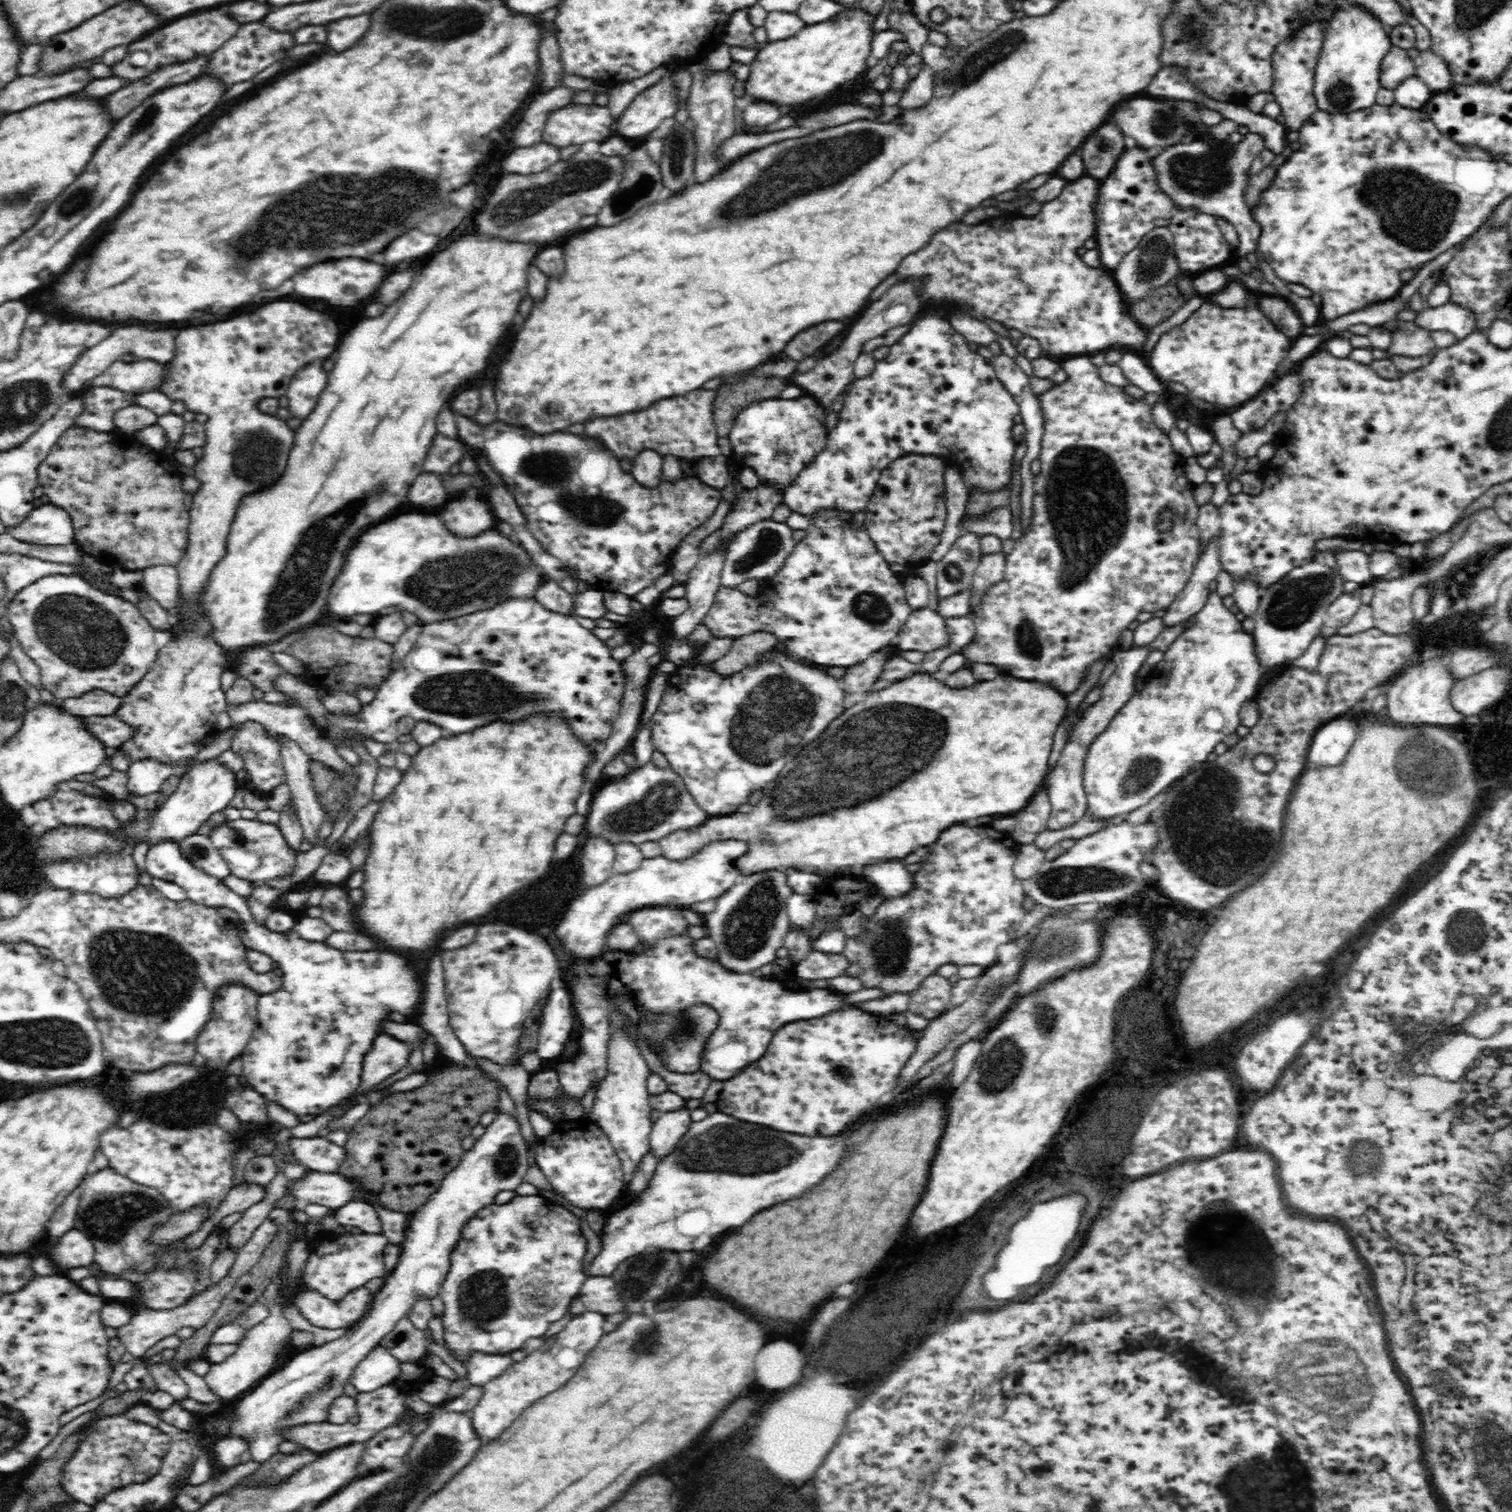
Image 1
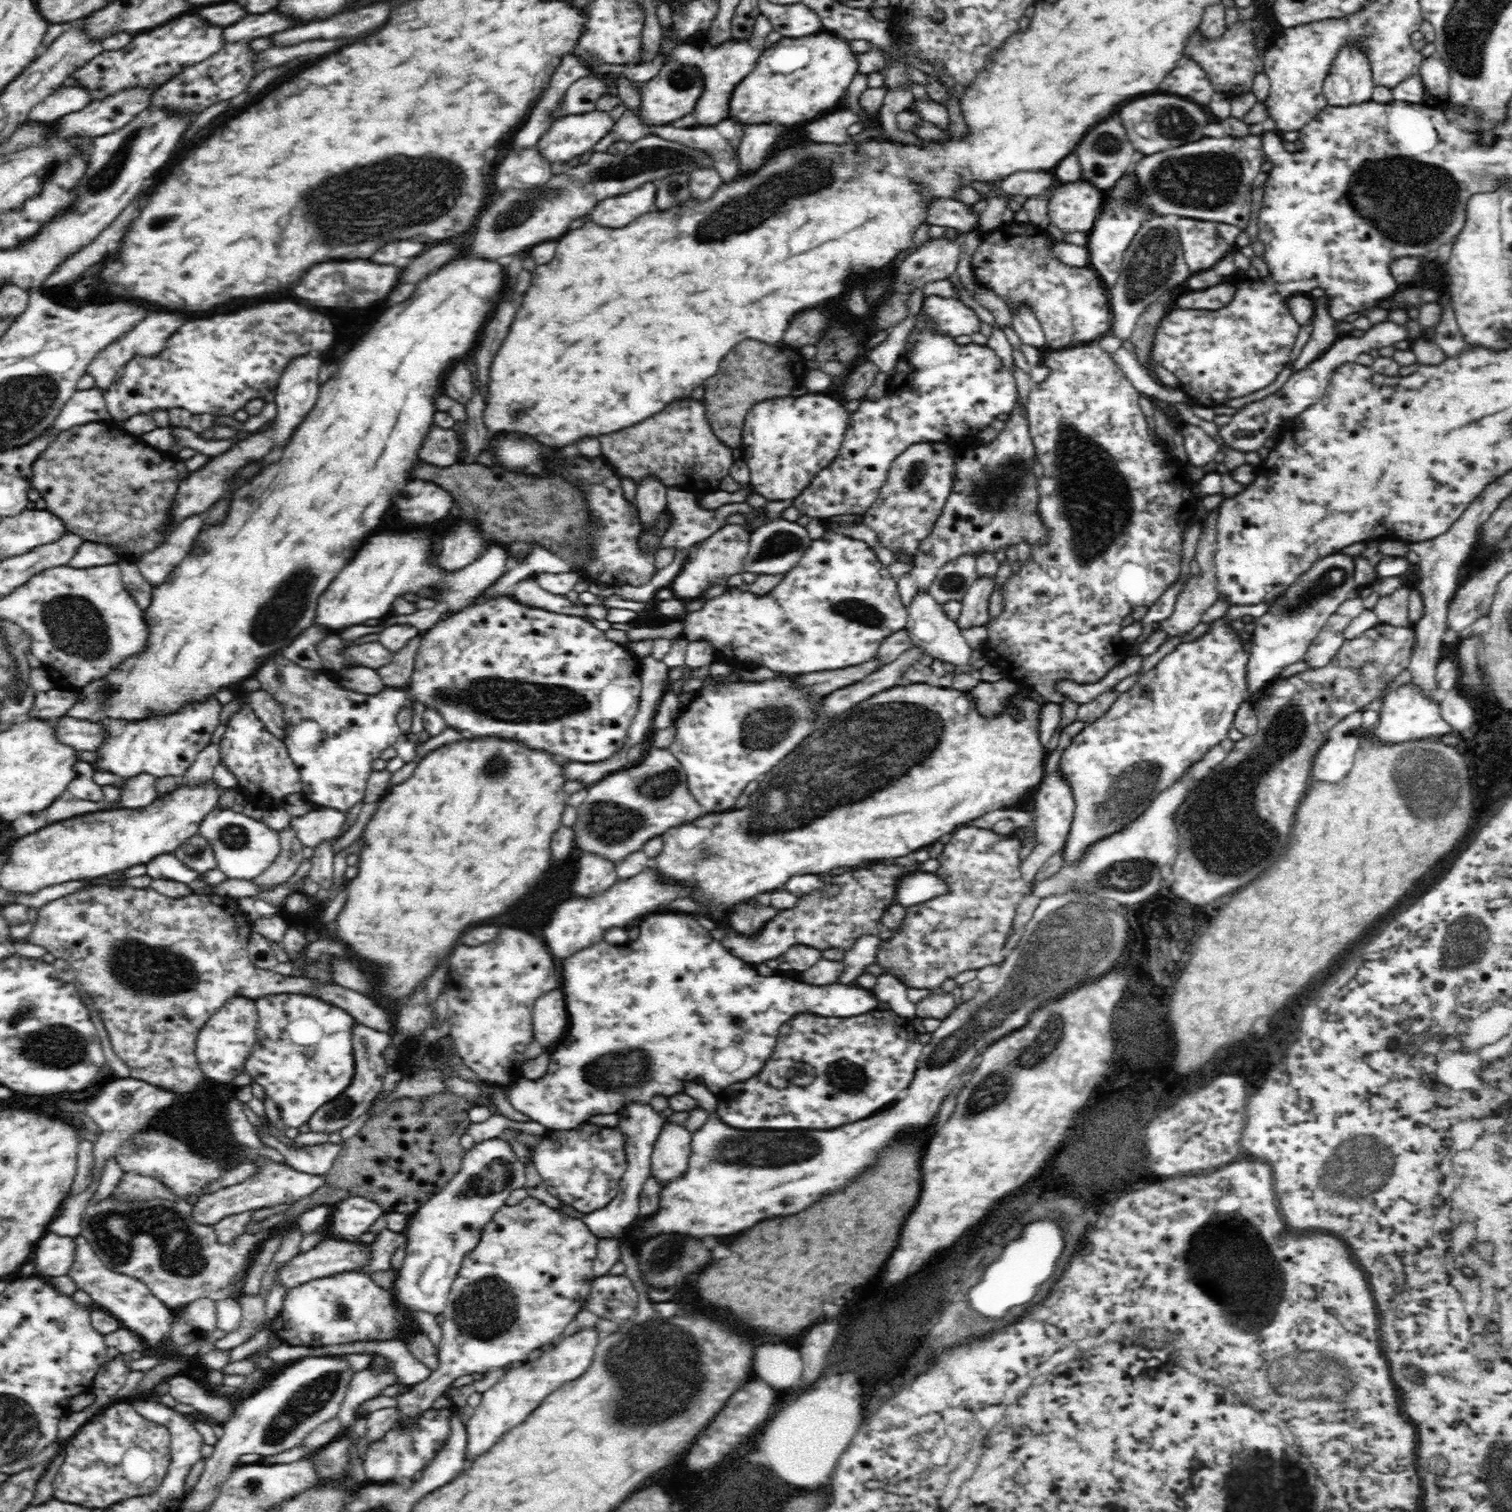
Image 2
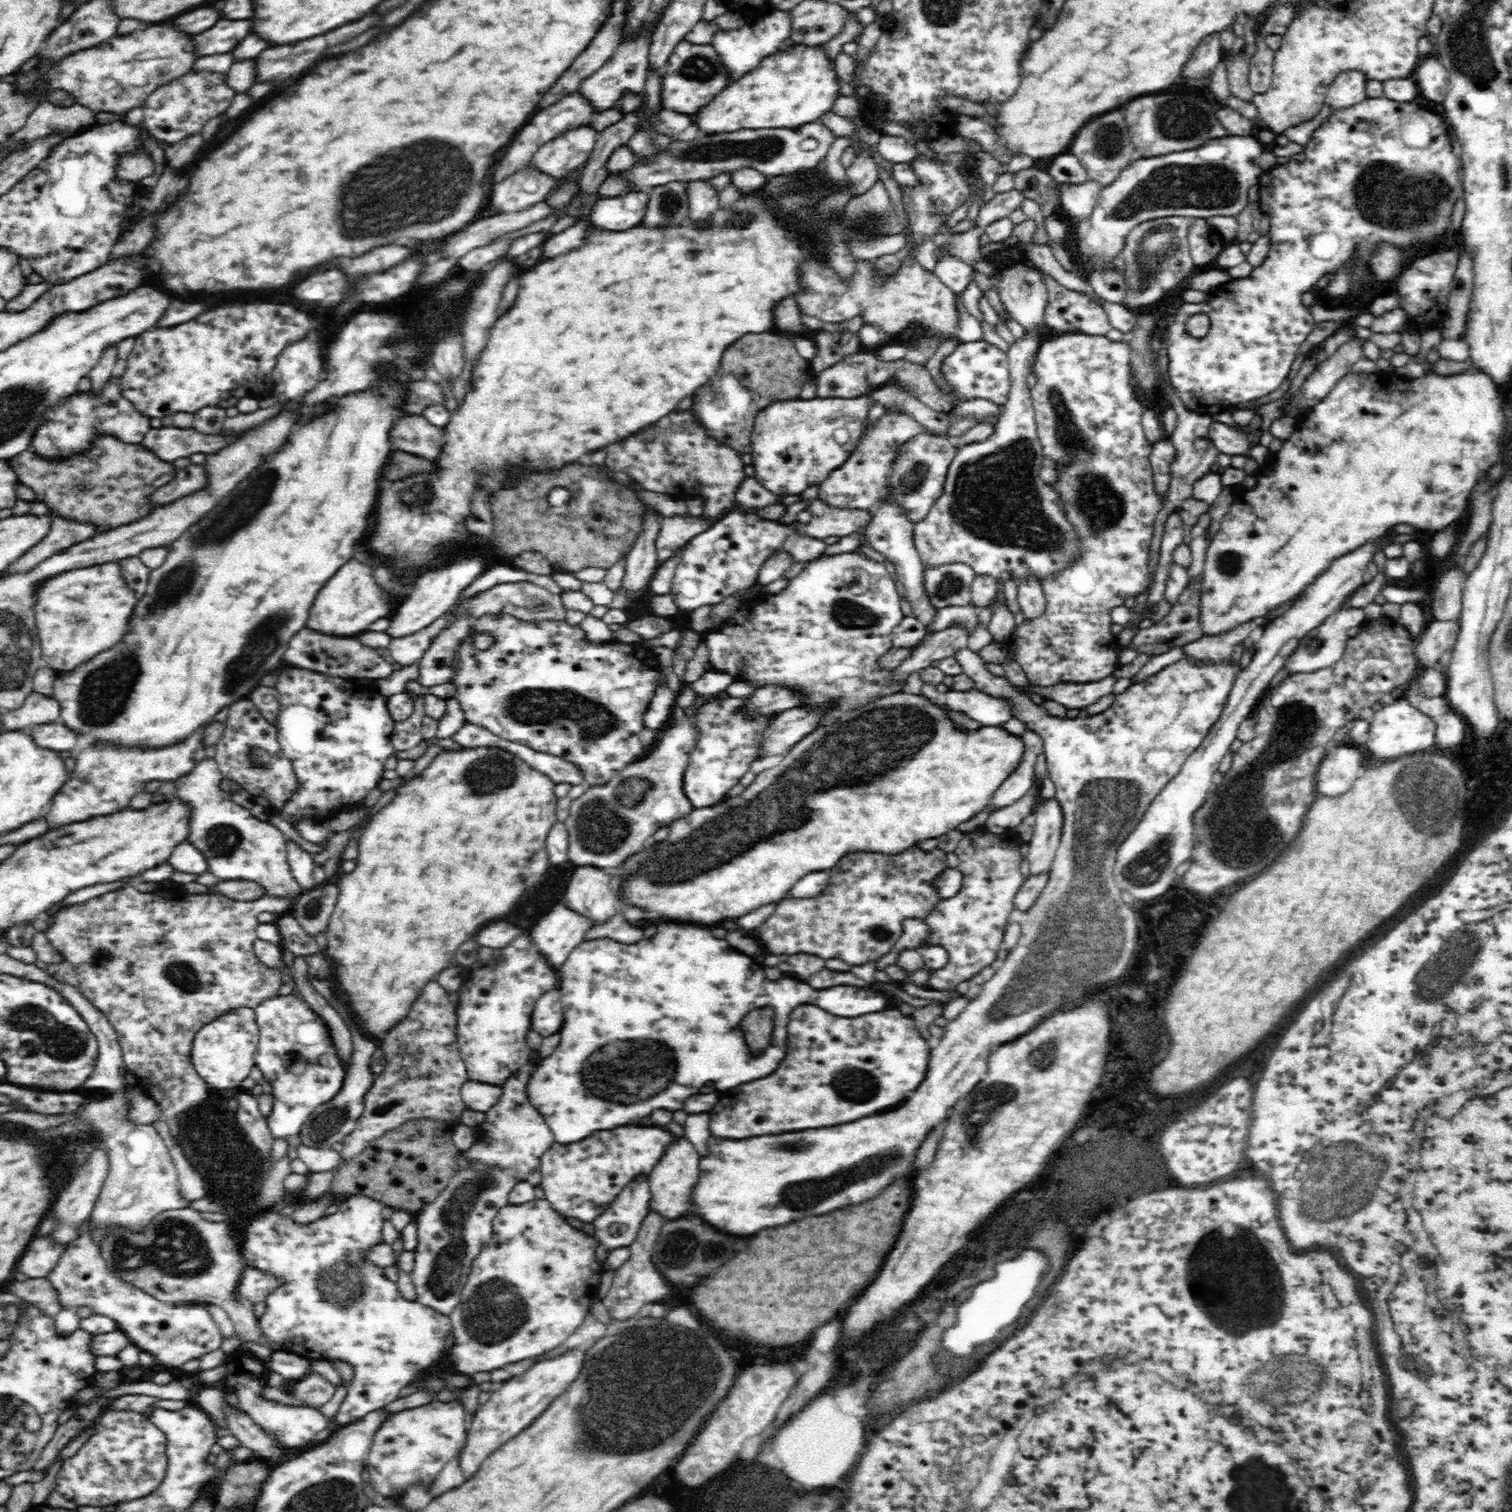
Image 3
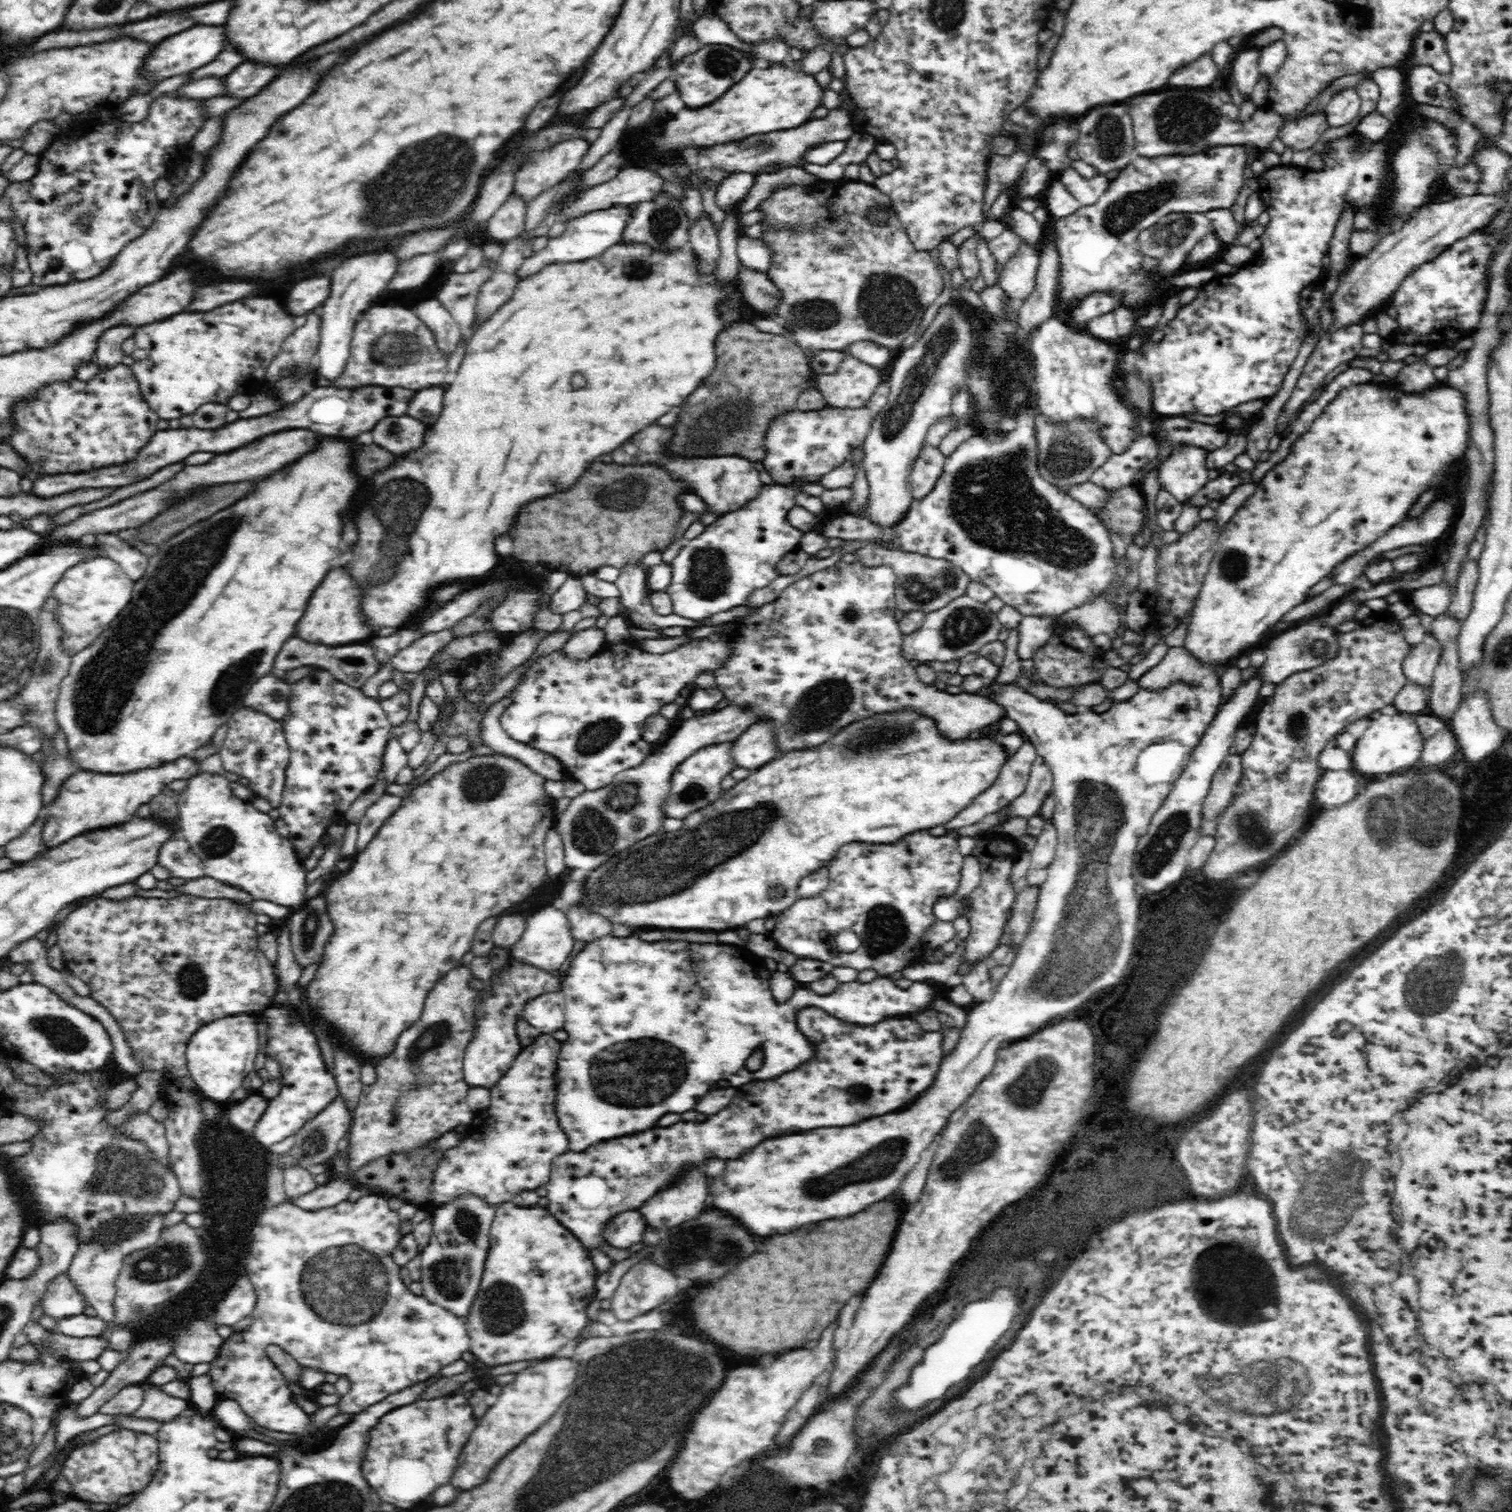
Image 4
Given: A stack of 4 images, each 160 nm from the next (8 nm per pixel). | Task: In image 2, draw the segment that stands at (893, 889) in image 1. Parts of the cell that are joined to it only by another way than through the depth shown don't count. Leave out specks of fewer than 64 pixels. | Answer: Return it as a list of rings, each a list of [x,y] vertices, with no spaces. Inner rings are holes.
[[[908,872],[896,878],[894,901],[904,907],[914,906],[948,892],[948,885],[929,872]]]

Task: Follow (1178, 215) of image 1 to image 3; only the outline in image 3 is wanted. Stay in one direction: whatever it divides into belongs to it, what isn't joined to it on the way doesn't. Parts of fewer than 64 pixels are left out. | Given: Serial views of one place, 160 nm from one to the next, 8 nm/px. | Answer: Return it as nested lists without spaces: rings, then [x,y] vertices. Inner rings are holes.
[[[1195,218],[1194,224],[1188,228],[1189,251],[1198,268],[1212,262],[1216,258],[1214,254],[1224,250],[1224,244],[1218,236],[1220,235],[1207,219]]]

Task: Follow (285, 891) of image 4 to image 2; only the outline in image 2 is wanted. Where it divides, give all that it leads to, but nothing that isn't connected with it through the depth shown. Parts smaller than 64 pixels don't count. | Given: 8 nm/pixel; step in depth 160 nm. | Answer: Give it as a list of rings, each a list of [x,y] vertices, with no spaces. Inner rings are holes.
[[[210,742],[201,750],[192,766],[180,778],[180,786],[198,786],[199,783],[208,783],[213,780],[214,768],[221,761],[219,751],[220,742]],[[214,807],[200,823],[199,835],[210,843],[217,868],[222,870],[228,879],[253,880],[260,876],[281,852],[278,831],[272,830],[262,821],[236,814],[230,809],[221,810]]]

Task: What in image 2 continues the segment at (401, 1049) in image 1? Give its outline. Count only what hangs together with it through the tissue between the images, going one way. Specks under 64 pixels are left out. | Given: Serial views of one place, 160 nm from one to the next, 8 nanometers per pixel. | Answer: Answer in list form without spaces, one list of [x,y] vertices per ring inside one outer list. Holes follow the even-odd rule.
[[[356,1023],[353,1026],[351,1041],[355,1061],[354,1078],[351,1078],[350,1086],[347,1086],[347,1089],[343,1090],[342,1094],[322,1105],[310,1117],[307,1123],[312,1132],[332,1133],[340,1131],[344,1126],[348,1126],[352,1120],[356,1120],[358,1116],[362,1116],[370,1108],[371,1102],[374,1100],[374,1095],[378,1094],[378,1091],[382,1088],[381,1078],[386,1074],[386,1068],[389,1067],[384,1052],[392,1044],[392,1034],[372,1030],[372,1027]]]

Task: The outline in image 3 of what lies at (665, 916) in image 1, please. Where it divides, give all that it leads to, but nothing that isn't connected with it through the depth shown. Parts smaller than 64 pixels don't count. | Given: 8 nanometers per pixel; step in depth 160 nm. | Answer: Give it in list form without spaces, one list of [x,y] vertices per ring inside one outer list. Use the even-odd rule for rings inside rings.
[[[664,922],[658,924],[658,930],[650,930],[650,940],[640,940],[620,948],[620,942],[611,938],[582,942],[566,962],[556,968],[559,977],[559,992],[564,1006],[564,1026],[559,1030],[560,1044],[552,1056],[548,1056],[531,1073],[526,1082],[526,1095],[530,1105],[534,1106],[546,1125],[554,1133],[555,1142],[570,1144],[590,1136],[594,1130],[610,1130],[636,1122],[636,1118],[649,1116],[652,1110],[680,1110],[684,1100],[692,1094],[698,1094],[704,1086],[714,1086],[716,1090],[734,1088],[752,1080],[764,1078],[778,1069],[782,1058],[786,1056],[786,1026],[790,1012],[804,1004],[820,1006],[822,1010],[856,1018],[868,1012],[886,1010],[890,1000],[878,990],[864,990],[856,986],[832,986],[826,990],[814,990],[808,984],[796,982],[792,978],[780,978],[774,982],[774,994],[766,994],[762,964],[750,956],[734,950],[726,940],[714,938],[708,930],[700,926],[684,926]],[[754,1008],[774,1008],[774,1028],[772,1042],[764,1048],[762,1054],[750,1054],[748,1044],[740,1032],[740,1020]],[[664,1044],[674,1050],[674,1064],[664,1064],[662,1056]]]

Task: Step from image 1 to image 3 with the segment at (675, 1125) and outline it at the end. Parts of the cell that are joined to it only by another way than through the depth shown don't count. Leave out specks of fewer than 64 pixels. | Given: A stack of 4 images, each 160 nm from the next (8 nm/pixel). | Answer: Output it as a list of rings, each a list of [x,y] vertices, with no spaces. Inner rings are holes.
[[[676,1140],[672,1142],[670,1146],[664,1148],[664,1154],[662,1154],[657,1164],[654,1164],[652,1172],[648,1176],[650,1190],[652,1194],[652,1200],[650,1200],[650,1208],[656,1210],[658,1214],[668,1220],[674,1220],[674,1218],[680,1218],[684,1214],[690,1212],[692,1208],[692,1200],[690,1200],[690,1192],[692,1192],[692,1186],[698,1182],[698,1152],[696,1148],[688,1142],[688,1140]]]

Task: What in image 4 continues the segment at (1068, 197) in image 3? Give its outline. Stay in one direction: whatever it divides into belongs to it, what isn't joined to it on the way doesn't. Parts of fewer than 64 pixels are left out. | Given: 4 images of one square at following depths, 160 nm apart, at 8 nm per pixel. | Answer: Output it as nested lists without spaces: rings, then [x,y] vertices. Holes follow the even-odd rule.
[[[1070,168],[1061,171],[1059,177],[1066,191],[1074,196],[1082,207],[1093,205],[1108,188],[1109,180],[1106,175],[1096,175],[1089,179],[1080,177],[1080,174]]]

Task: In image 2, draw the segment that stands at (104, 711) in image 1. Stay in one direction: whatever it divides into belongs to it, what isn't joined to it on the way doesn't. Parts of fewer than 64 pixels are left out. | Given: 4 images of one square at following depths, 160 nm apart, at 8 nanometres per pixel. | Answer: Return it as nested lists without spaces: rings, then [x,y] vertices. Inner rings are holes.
[[[54,688],[48,692],[37,692],[29,716],[50,722],[65,717],[74,706],[74,702],[78,702],[78,694],[79,691],[63,691]]]

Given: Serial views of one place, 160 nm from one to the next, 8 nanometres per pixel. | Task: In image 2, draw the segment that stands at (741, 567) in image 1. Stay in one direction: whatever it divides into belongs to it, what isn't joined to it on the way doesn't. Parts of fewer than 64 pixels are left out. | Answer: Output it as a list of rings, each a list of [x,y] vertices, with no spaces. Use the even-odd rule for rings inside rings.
[[[782,518],[769,520],[756,528],[756,532],[748,538],[748,556],[744,560],[746,573],[758,574],[784,574],[792,570],[806,548],[810,546],[810,536],[806,529],[796,520]]]

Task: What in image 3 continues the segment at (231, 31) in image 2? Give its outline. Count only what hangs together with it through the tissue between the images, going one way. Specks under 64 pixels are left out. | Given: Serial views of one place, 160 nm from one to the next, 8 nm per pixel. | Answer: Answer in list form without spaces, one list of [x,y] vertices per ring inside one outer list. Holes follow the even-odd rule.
[[[220,20],[210,30],[196,34],[195,52],[197,56],[224,54],[233,51],[246,38],[246,20]]]

